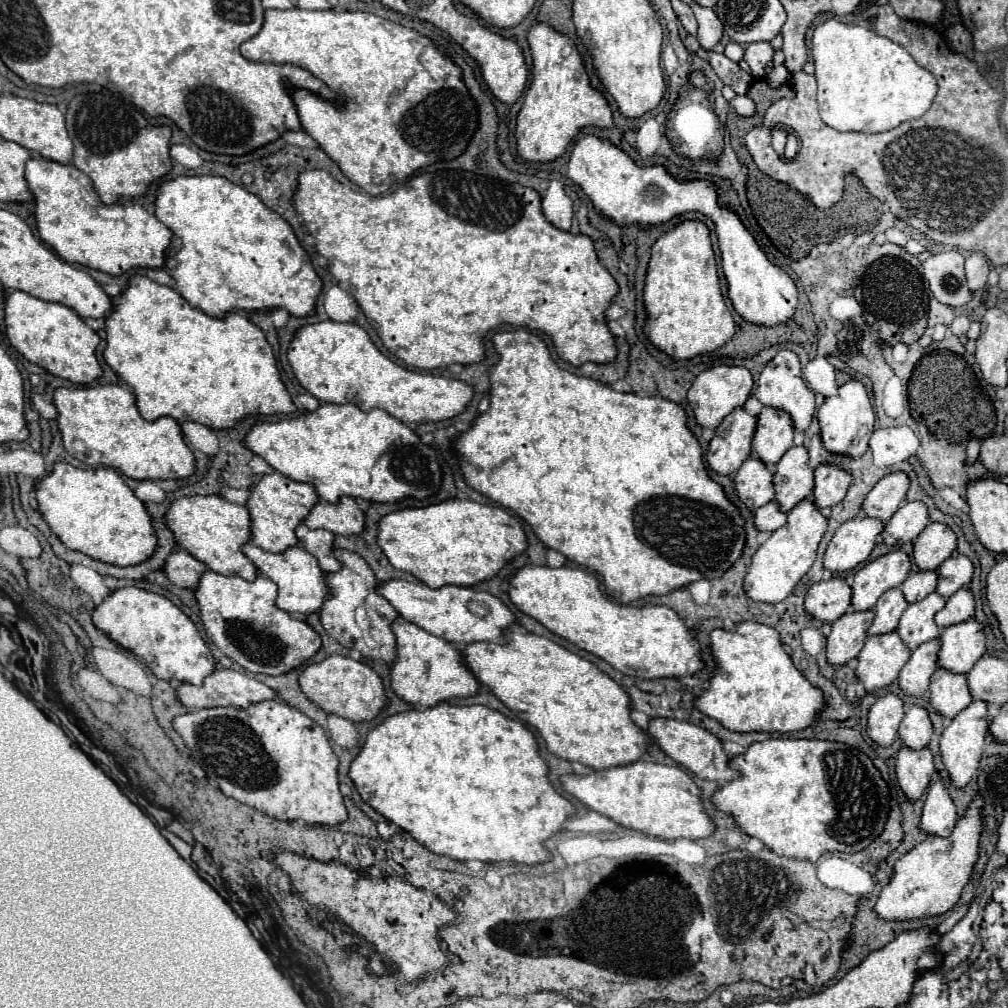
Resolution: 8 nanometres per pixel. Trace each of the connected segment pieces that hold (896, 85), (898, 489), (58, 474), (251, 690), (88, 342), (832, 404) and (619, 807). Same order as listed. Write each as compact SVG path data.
M825 20L815 26L811 56L817 78L817 102L827 126L841 132L887 132L905 120L923 116L937 94L931 72L917 66L911 54L863 26Z
M903 472L887 474L865 496L861 510L865 512L865 516L887 522L895 514L895 510L905 502L907 488L909 488L909 478Z
M55 462L53 472L35 486L37 508L49 528L71 550L83 552L95 560L133 566L147 560L155 548L155 530L143 502L113 468L75 468Z
M215 670L201 686L183 682L177 688L177 698L187 708L213 708L213 706L237 706L247 708L253 702L273 700L277 694L263 682L249 678L237 670Z
M11 290L5 296L5 332L13 348L53 376L71 380L75 384L91 384L103 374L95 358L99 336L87 324L83 324L77 312L63 304L45 302L27 292Z
M849 380L839 386L837 394L827 398L821 408L817 410L817 420L821 426L821 440L823 446L833 454L843 454L849 458L859 458L865 454L873 426L875 426L875 410L867 396L867 390L861 382Z
M637 760L625 766L595 770L583 776L565 774L561 776L561 788L573 798L577 798L581 804L585 804L589 810L611 818L619 826L661 840L699 840L715 832L715 824L703 812L703 806L699 802L699 788L695 786L693 778L679 766Z

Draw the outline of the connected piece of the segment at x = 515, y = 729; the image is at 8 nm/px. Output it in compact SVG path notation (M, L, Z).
M439 702L431 708L405 710L385 718L369 730L365 744L351 762L349 778L363 802L375 812L409 832L433 854L453 860L547 862L551 854L543 842L561 832L563 822L575 812L573 804L559 796L547 780L547 764L537 752L535 736L521 722L481 704L451 706Z

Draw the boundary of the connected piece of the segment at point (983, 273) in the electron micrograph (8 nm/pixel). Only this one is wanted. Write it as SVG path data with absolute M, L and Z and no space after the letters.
M971 254L965 260L965 274L967 274L967 284L971 292L983 290L987 286L987 274L989 274L989 264L983 254Z

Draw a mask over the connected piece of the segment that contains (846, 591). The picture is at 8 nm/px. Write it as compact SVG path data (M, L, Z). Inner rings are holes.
M831 578L827 582L817 582L809 588L805 596L805 610L821 622L835 622L851 606L851 588L841 578Z

